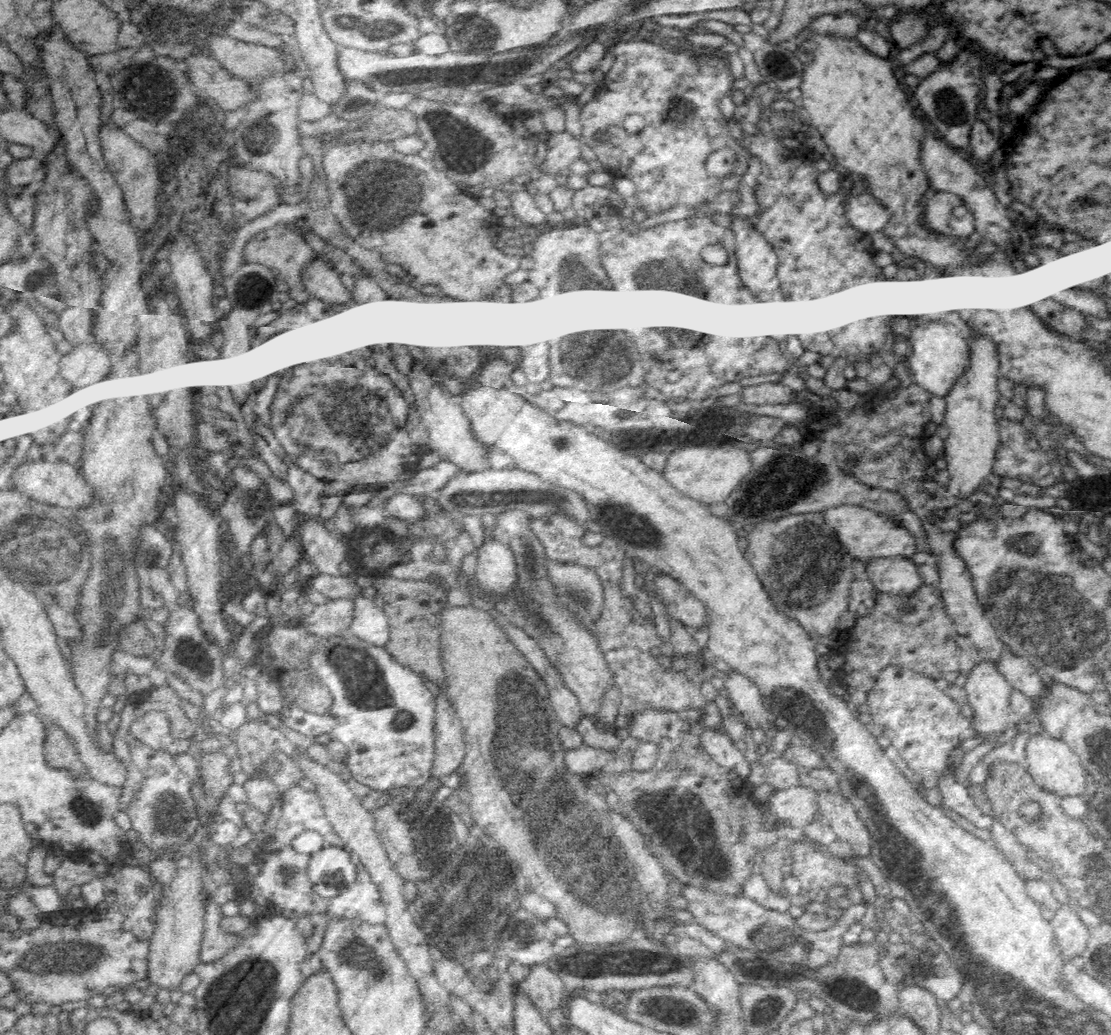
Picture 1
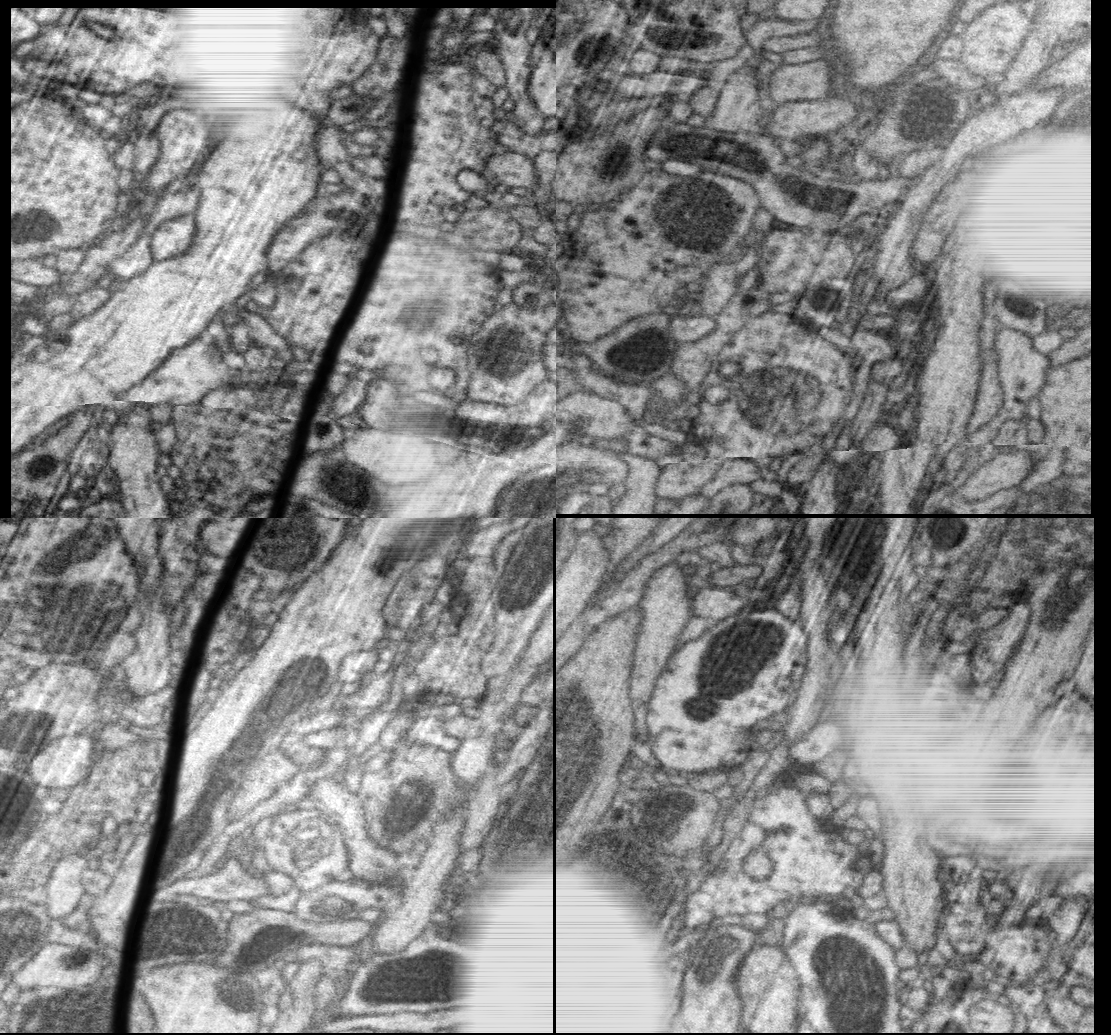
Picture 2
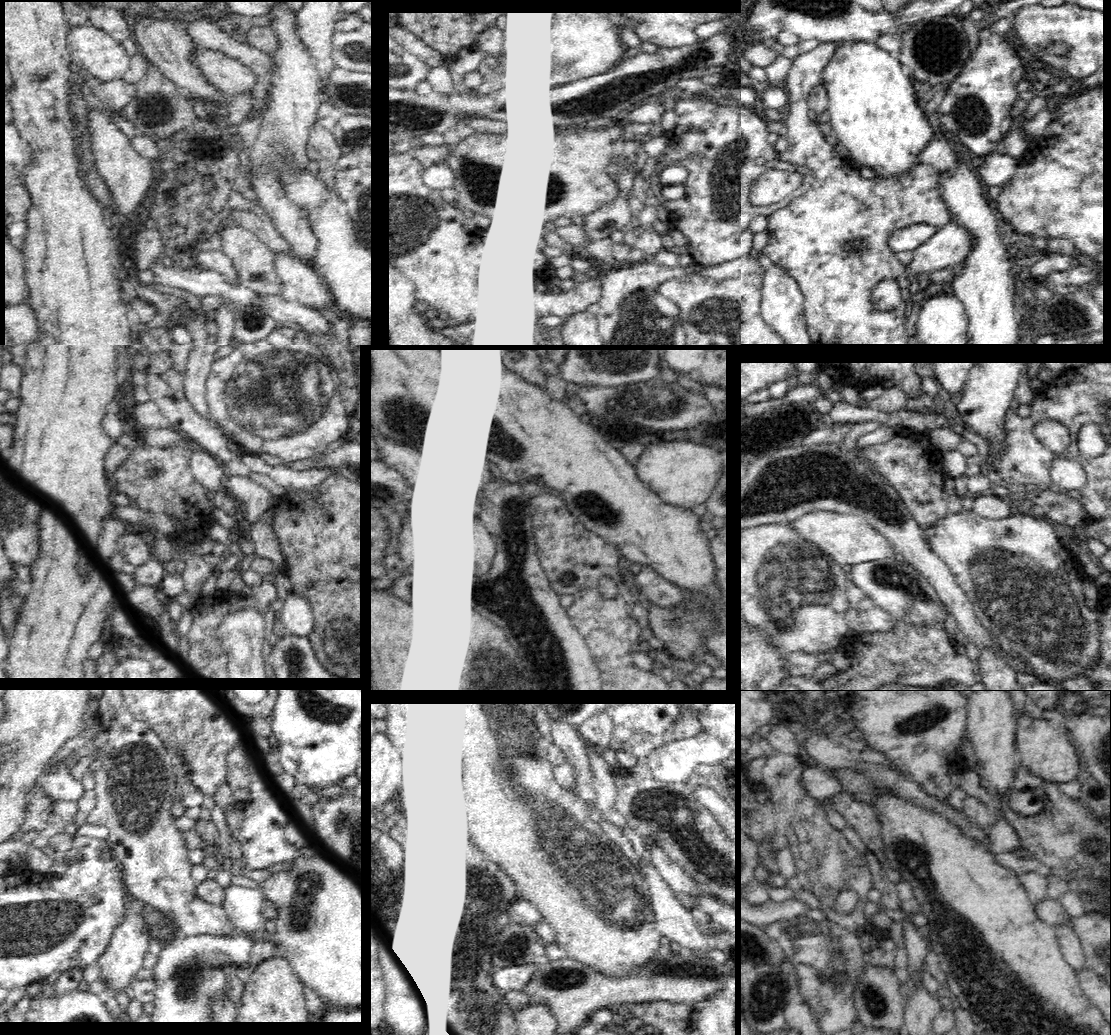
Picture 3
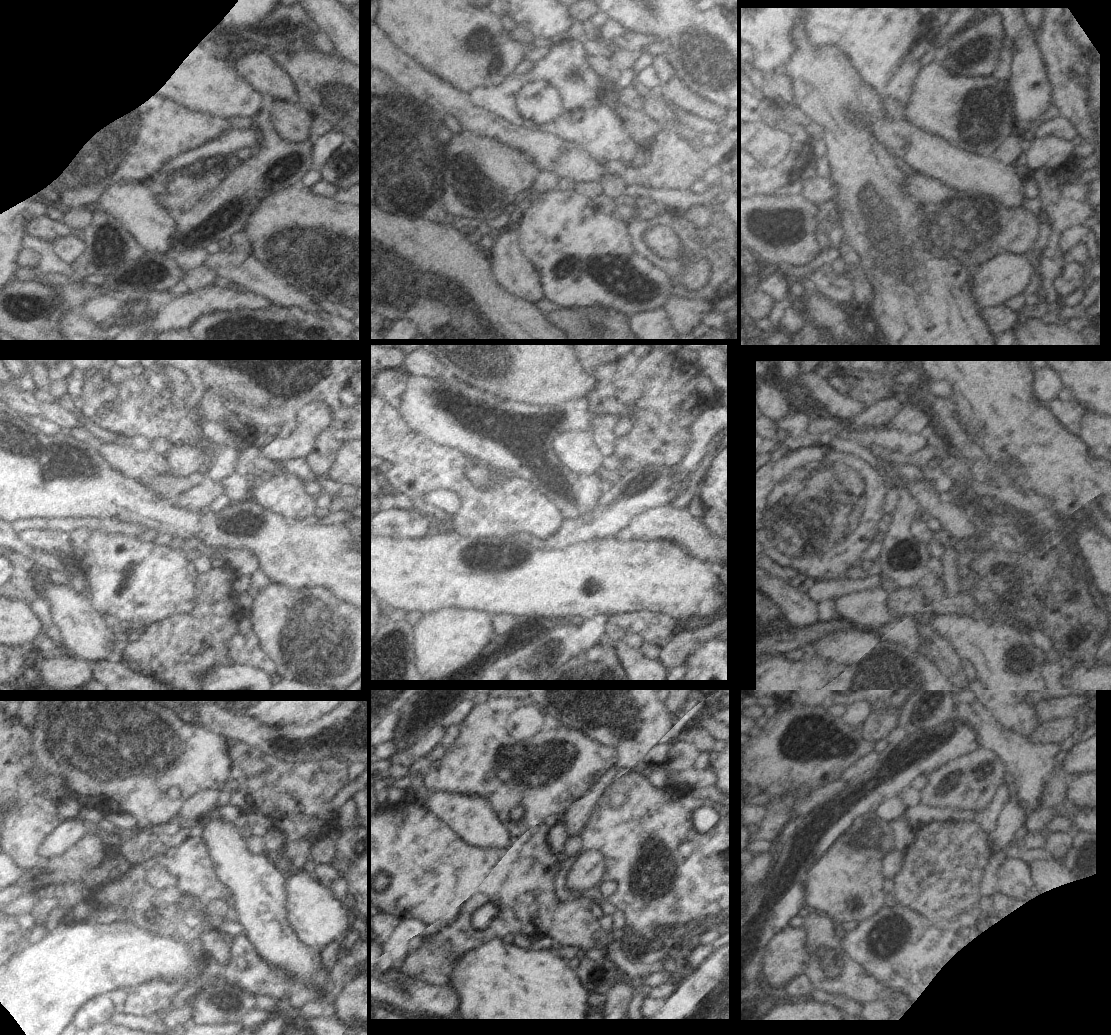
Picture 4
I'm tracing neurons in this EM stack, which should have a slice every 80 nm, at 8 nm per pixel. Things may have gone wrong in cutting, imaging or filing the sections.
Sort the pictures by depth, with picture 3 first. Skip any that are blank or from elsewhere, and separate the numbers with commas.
3, 4, 1, 2

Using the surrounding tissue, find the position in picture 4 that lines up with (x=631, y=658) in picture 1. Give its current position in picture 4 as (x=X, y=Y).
(x=405, y=446)

